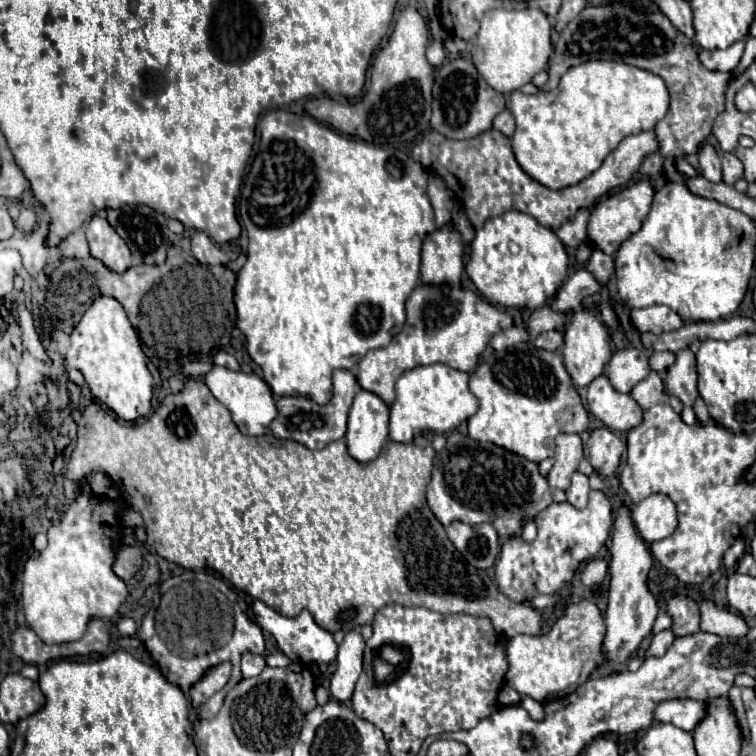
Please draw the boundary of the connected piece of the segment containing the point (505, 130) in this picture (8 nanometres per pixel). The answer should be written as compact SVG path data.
M503 109L503 111L495 117L493 127L495 127L497 131L501 131L503 135L511 137L511 135L513 135L513 131L515 131L515 119L513 119L511 111L509 111L509 109Z

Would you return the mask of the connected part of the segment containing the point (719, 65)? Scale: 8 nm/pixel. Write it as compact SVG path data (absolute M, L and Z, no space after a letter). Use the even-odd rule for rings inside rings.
M745 41L733 43L727 49L713 49L713 51L699 51L699 61L709 69L709 71L733 71L743 55Z

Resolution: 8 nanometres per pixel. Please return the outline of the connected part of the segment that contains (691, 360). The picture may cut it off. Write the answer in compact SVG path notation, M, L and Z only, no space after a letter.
M683 349L675 353L675 363L667 369L665 391L679 397L683 405L693 405L697 399L697 369L695 369L695 353L691 349Z

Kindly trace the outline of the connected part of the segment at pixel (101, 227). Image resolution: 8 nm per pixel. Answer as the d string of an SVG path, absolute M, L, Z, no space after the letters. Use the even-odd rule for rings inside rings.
M91 217L85 223L85 235L91 255L115 273L123 273L131 267L131 251L117 235L117 231L103 217Z

